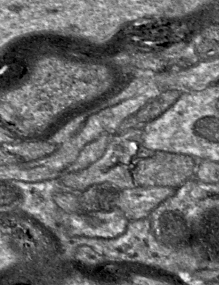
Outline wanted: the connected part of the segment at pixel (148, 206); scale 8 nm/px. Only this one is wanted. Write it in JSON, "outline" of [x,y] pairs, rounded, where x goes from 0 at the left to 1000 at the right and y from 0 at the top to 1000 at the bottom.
{"outline":[[[763,653],[621,656],[553,667],[534,726],[589,775],[680,761],[685,747],[749,702],[790,688],[808,660]]]}

